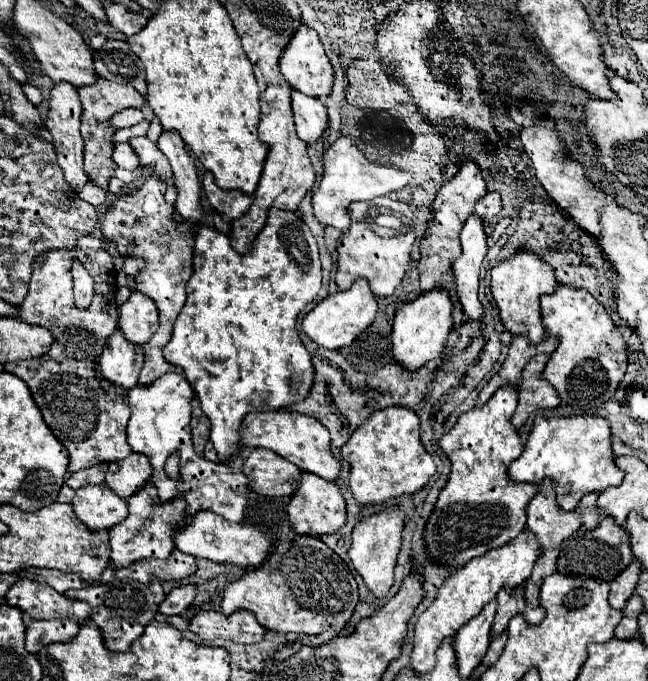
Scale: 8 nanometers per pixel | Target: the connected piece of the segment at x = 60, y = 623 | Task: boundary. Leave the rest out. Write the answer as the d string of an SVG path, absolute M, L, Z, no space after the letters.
M34 620L26 628L26 650L38 654L40 648L48 642L68 642L76 636L76 620Z

